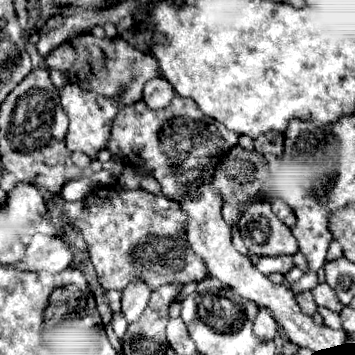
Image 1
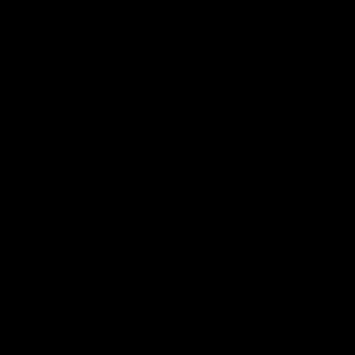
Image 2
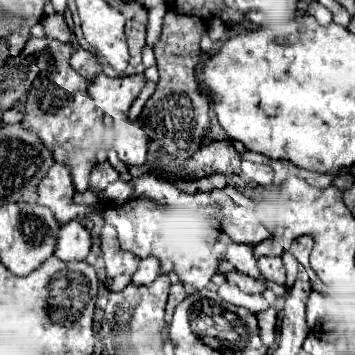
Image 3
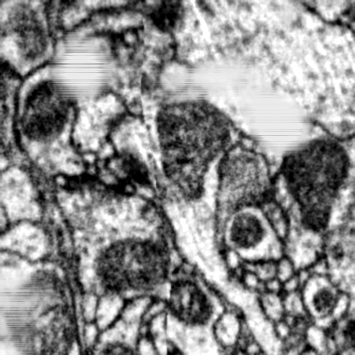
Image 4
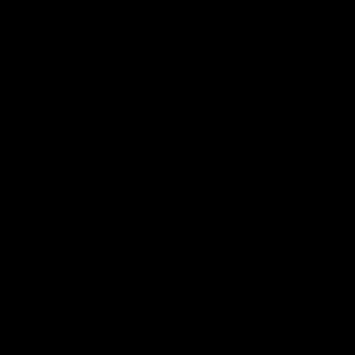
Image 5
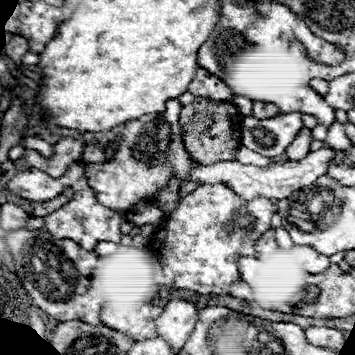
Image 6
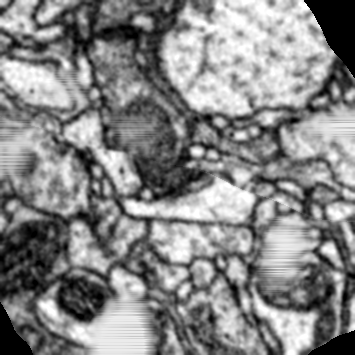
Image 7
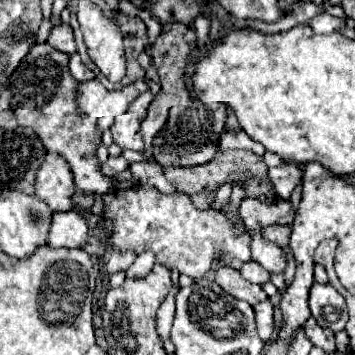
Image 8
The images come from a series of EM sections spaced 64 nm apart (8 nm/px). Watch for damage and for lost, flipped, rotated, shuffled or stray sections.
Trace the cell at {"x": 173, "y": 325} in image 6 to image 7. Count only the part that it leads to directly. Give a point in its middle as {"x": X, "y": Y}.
{"x": 129, "y": 287}

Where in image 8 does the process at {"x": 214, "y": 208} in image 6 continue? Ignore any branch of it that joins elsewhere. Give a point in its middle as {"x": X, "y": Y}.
{"x": 180, "y": 236}

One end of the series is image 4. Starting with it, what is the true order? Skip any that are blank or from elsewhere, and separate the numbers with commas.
4, 1, 6, 8, 3, 7

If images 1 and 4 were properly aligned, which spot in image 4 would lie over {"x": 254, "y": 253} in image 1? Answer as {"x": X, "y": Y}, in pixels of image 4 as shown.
{"x": 236, "y": 253}

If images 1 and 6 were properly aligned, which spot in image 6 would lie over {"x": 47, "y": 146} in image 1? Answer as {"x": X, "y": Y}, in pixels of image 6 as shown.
{"x": 80, "y": 270}

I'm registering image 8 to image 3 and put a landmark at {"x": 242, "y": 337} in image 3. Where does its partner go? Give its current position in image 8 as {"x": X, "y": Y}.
{"x": 243, "y": 327}

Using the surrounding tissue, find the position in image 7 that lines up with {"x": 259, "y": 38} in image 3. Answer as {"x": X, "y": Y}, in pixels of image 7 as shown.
{"x": 176, "y": 15}

